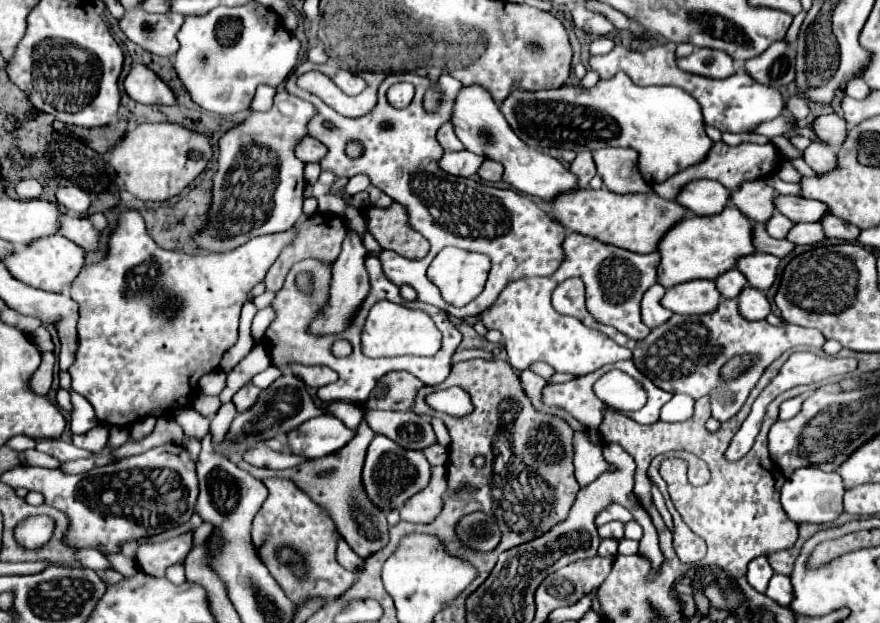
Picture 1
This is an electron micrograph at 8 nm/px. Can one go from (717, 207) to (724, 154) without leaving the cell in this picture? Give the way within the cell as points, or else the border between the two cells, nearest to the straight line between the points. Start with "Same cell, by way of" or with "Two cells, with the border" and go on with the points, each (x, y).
Two cells, with the border (676, 200), (680, 191), (688, 183), (700, 179), (719, 181), (724, 184), (724, 187), (733, 192)

